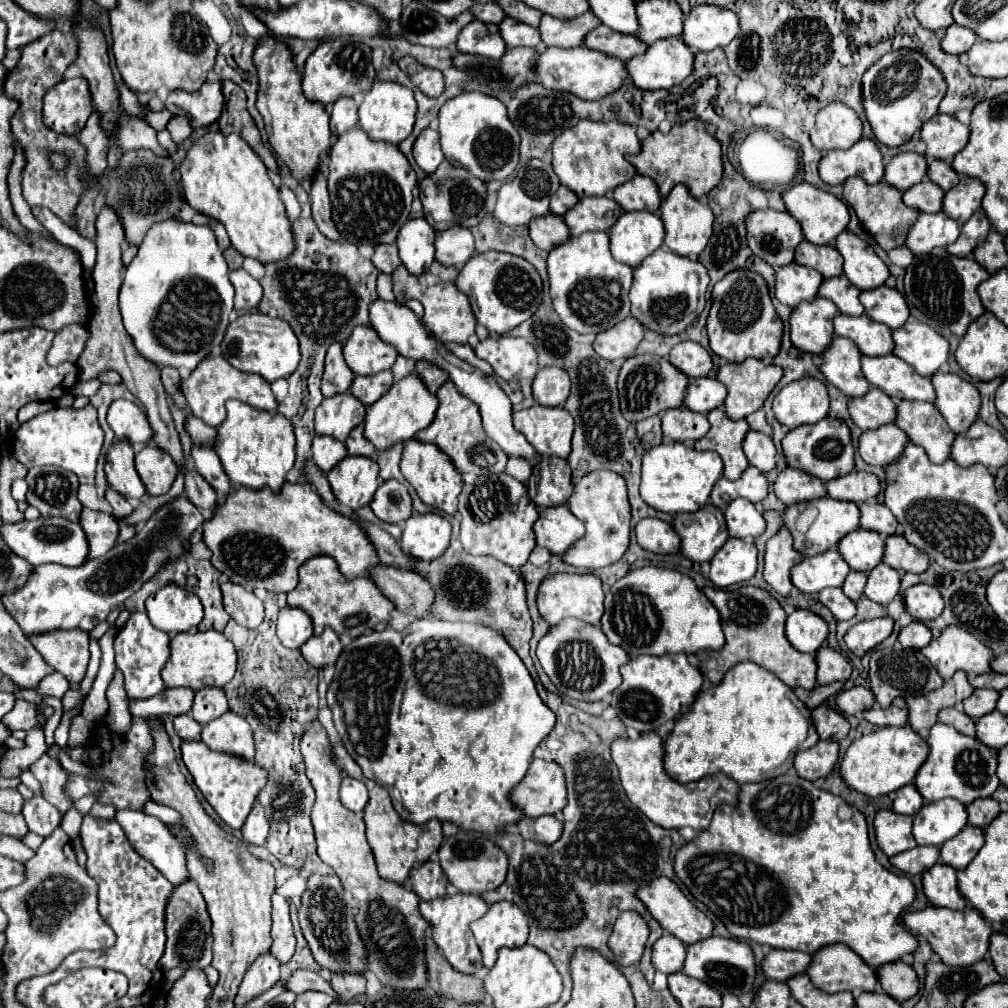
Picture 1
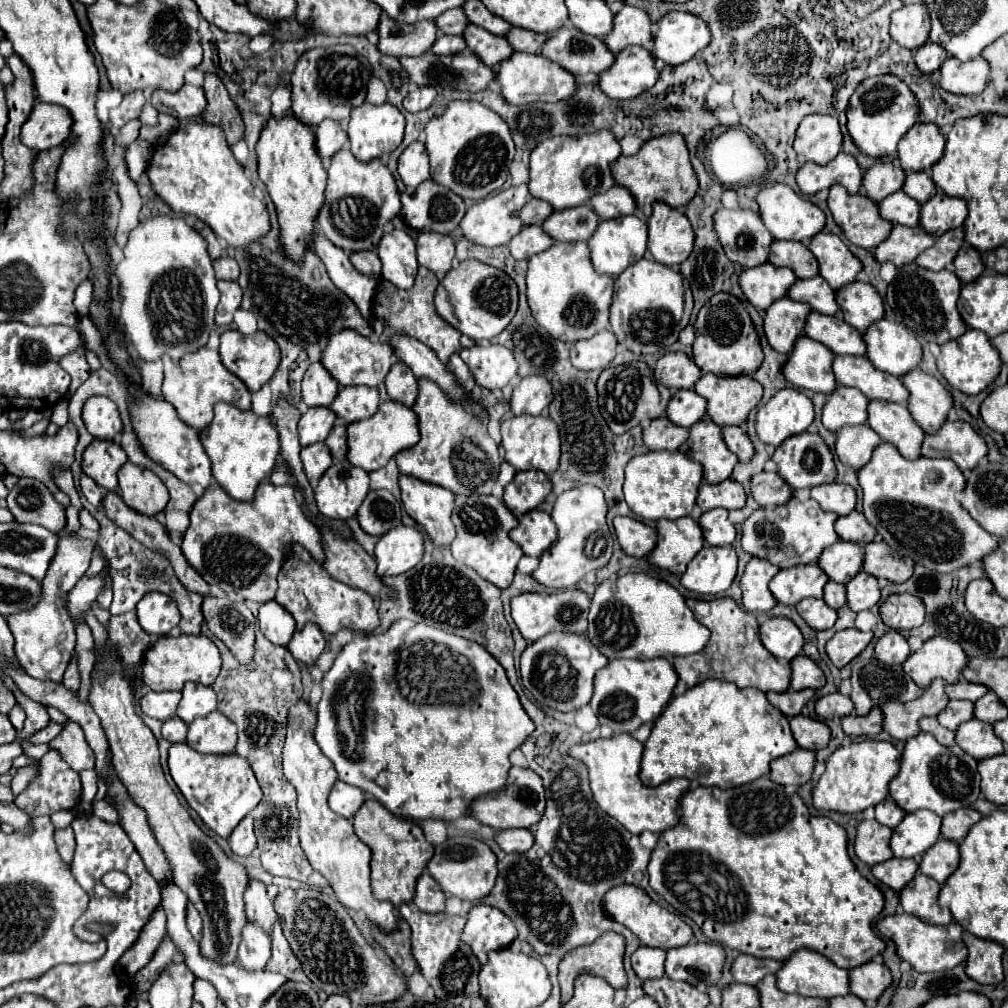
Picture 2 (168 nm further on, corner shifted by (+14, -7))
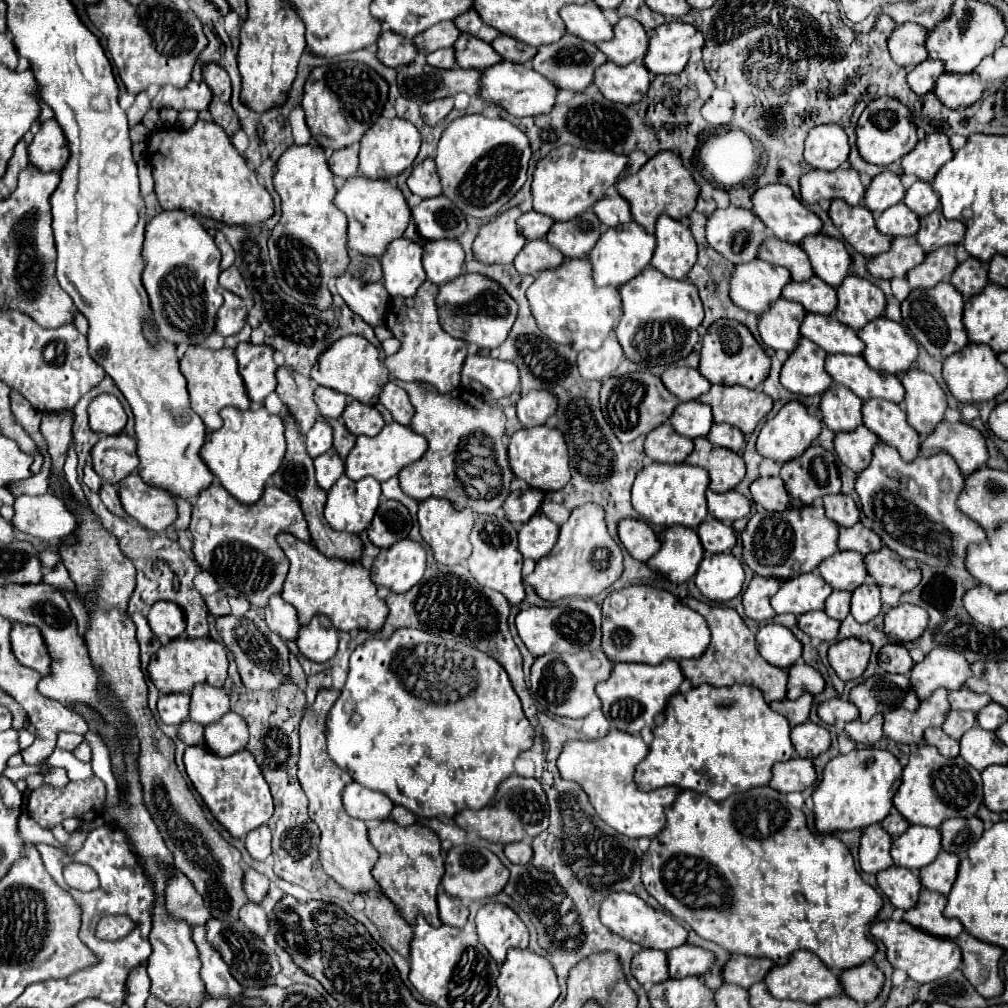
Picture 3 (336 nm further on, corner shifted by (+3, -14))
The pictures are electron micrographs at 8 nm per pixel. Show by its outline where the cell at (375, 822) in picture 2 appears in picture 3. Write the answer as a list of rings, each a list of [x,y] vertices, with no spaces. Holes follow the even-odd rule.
[[[387,818],[381,820],[377,828],[369,830],[369,842],[379,852],[379,860],[373,868],[373,878],[381,886],[383,894],[399,906],[403,918],[415,926],[415,916],[423,914],[431,926],[441,926],[437,916],[437,888],[445,868],[437,834],[421,824],[399,826],[395,820]]]

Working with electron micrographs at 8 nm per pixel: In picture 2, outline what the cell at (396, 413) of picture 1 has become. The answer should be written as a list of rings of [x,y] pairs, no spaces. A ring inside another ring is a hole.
[[[384,401],[378,407],[378,413],[366,421],[356,421],[348,425],[348,461],[354,467],[360,467],[368,473],[382,469],[398,451],[414,447],[420,441],[418,419],[410,407],[398,405],[394,401]]]

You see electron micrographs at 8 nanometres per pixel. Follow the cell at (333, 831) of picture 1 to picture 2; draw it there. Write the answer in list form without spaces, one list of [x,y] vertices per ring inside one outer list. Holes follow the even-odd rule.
[[[298,701],[288,709],[288,729],[286,743],[282,749],[282,769],[284,777],[294,785],[298,793],[298,813],[300,813],[300,843],[310,861],[310,865],[320,871],[332,885],[338,901],[350,909],[364,911],[366,919],[386,931],[394,929],[398,915],[390,901],[378,901],[370,889],[370,847],[358,839],[352,823],[328,807],[328,793],[338,779],[332,761],[316,747],[314,741],[316,711],[306,701]]]

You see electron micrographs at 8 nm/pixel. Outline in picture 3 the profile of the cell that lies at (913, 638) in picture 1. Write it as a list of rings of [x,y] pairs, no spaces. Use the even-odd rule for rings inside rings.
[[[885,644],[879,652],[879,666],[887,672],[909,674],[913,668],[913,660],[903,644]]]

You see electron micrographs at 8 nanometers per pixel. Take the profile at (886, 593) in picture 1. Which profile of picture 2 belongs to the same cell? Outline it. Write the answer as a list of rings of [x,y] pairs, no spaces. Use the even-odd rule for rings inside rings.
[[[860,571],[848,585],[848,607],[854,613],[866,611],[870,607],[874,607],[880,601],[880,585],[878,579],[868,575],[866,571]]]

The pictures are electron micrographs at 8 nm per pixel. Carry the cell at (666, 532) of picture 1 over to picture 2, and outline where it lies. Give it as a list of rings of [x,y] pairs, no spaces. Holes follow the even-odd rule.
[[[616,517],[614,529],[618,543],[626,555],[646,557],[650,553],[650,547],[654,547],[656,531],[634,517]]]

